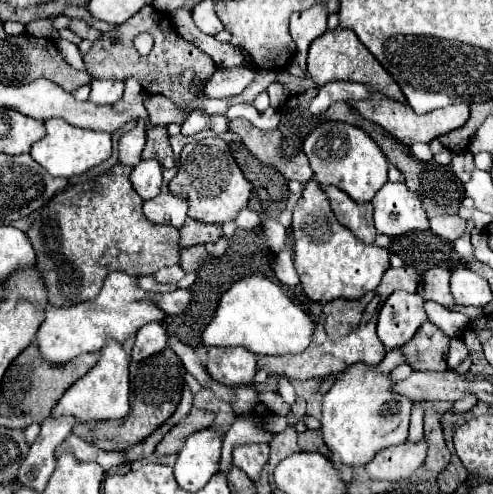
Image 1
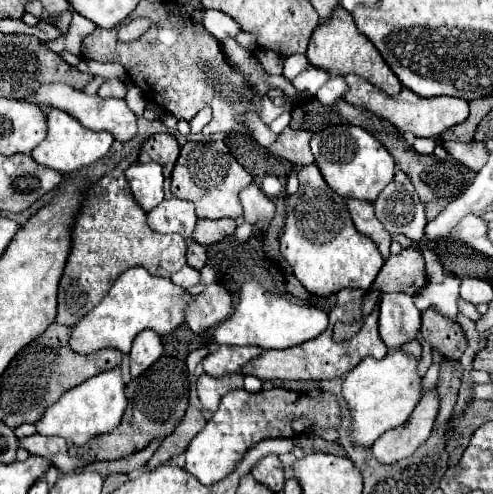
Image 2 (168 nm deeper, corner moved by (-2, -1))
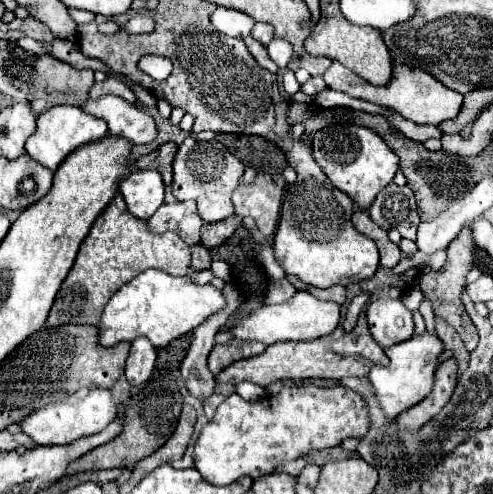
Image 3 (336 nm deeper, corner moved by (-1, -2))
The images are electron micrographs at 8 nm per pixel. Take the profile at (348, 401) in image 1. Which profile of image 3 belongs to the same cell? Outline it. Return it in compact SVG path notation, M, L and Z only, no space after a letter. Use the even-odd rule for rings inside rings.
M425 331L423 335L413 335L405 343L391 345L387 349L387 357L391 361L389 367L373 367L369 373L369 379L377 393L377 401L385 411L387 419L399 417L405 409L423 401L431 393L433 377L435 377L435 369L439 365L441 353L443 353L443 343L437 339L435 333L429 333L429 331Z

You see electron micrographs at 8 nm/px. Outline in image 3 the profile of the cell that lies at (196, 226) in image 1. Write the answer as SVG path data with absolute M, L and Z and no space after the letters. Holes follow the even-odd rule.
M231 215L217 223L205 223L201 243L209 249L219 247L223 241L227 241L235 233L237 227L241 227L241 223L243 223L243 217L237 217L237 215Z

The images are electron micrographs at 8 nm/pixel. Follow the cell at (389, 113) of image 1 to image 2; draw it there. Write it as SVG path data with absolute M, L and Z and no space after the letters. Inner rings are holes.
M346 76L348 82L348 94L344 96L346 102L350 102L352 106L358 108L366 108L370 112L374 112L378 118L384 118L388 122L392 122L402 134L412 134L416 138L438 138L444 130L462 124L468 118L468 102L460 100L460 98L420 98L416 94L412 94L408 88L404 88L398 96L388 96L386 92L382 92L380 88L376 88L374 84L366 82L360 76Z

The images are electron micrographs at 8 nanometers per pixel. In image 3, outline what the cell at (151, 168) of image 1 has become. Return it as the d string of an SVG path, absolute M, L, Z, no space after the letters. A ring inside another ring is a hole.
M133 171L119 183L127 209L147 221L163 205L163 179L159 171Z

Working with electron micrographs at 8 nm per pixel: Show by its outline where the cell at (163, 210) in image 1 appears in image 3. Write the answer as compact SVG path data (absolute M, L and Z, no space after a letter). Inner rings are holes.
M175 201L171 205L167 203L161 205L155 211L155 215L147 221L147 225L153 233L165 233L165 231L179 233L179 237L189 245L201 241L203 219L199 217L193 201Z

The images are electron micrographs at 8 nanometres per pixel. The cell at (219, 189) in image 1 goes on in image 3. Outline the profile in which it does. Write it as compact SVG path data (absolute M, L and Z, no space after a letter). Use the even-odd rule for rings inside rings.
M187 137L179 145L173 161L173 195L177 201L195 201L203 221L223 221L233 215L231 191L239 185L243 169L245 165L235 155L231 155L219 141L197 141L193 137Z

